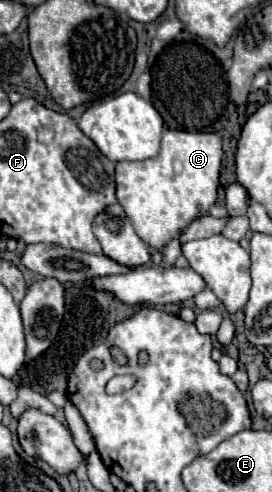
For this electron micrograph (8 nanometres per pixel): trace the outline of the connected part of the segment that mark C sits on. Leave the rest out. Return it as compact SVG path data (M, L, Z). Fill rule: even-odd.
M165 129L161 149L145 161L119 161L115 165L115 195L137 235L151 247L163 249L187 223L205 215L217 199L221 171L221 137L217 133Z

